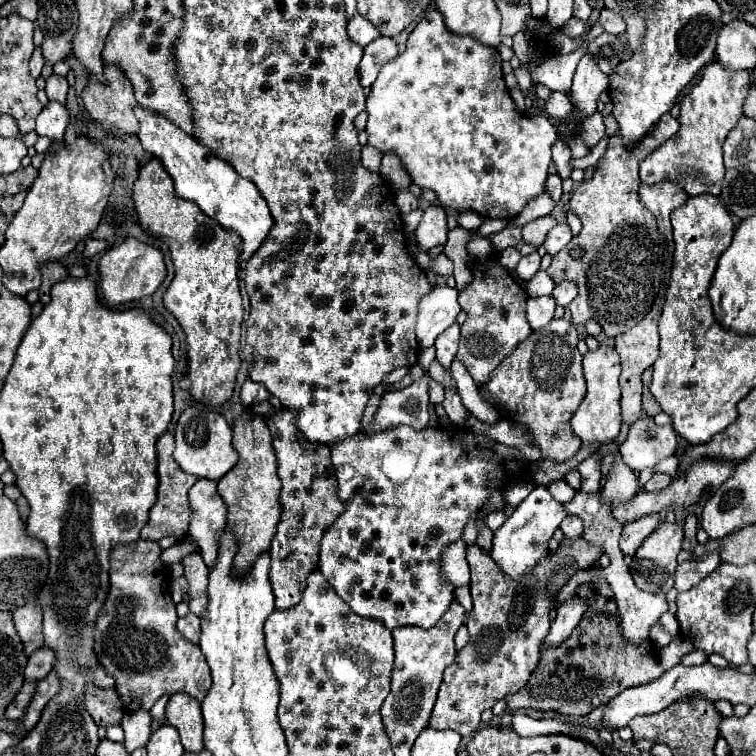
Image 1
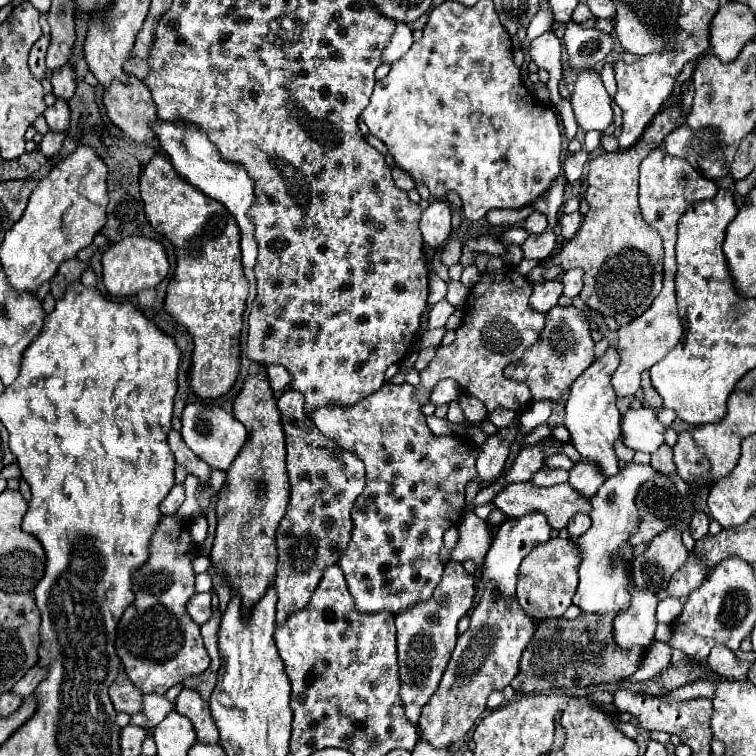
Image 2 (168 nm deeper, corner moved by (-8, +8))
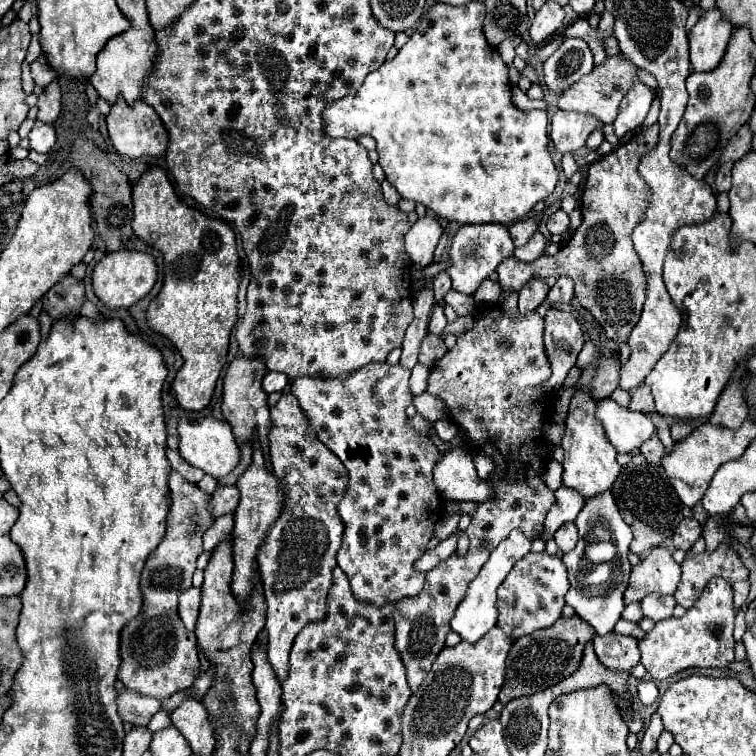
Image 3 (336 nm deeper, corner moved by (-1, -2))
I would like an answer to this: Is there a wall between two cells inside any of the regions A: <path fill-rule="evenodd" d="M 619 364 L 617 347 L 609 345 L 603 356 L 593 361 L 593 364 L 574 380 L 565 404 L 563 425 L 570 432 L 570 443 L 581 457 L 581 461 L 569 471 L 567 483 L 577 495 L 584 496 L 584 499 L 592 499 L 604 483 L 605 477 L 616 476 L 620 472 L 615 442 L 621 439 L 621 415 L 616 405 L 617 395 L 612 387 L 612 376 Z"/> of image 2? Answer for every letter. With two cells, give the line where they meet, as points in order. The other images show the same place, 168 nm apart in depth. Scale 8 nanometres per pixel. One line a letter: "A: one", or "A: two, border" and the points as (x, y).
A: two, border (581, 461), (586, 461), (593, 465), (604, 477)

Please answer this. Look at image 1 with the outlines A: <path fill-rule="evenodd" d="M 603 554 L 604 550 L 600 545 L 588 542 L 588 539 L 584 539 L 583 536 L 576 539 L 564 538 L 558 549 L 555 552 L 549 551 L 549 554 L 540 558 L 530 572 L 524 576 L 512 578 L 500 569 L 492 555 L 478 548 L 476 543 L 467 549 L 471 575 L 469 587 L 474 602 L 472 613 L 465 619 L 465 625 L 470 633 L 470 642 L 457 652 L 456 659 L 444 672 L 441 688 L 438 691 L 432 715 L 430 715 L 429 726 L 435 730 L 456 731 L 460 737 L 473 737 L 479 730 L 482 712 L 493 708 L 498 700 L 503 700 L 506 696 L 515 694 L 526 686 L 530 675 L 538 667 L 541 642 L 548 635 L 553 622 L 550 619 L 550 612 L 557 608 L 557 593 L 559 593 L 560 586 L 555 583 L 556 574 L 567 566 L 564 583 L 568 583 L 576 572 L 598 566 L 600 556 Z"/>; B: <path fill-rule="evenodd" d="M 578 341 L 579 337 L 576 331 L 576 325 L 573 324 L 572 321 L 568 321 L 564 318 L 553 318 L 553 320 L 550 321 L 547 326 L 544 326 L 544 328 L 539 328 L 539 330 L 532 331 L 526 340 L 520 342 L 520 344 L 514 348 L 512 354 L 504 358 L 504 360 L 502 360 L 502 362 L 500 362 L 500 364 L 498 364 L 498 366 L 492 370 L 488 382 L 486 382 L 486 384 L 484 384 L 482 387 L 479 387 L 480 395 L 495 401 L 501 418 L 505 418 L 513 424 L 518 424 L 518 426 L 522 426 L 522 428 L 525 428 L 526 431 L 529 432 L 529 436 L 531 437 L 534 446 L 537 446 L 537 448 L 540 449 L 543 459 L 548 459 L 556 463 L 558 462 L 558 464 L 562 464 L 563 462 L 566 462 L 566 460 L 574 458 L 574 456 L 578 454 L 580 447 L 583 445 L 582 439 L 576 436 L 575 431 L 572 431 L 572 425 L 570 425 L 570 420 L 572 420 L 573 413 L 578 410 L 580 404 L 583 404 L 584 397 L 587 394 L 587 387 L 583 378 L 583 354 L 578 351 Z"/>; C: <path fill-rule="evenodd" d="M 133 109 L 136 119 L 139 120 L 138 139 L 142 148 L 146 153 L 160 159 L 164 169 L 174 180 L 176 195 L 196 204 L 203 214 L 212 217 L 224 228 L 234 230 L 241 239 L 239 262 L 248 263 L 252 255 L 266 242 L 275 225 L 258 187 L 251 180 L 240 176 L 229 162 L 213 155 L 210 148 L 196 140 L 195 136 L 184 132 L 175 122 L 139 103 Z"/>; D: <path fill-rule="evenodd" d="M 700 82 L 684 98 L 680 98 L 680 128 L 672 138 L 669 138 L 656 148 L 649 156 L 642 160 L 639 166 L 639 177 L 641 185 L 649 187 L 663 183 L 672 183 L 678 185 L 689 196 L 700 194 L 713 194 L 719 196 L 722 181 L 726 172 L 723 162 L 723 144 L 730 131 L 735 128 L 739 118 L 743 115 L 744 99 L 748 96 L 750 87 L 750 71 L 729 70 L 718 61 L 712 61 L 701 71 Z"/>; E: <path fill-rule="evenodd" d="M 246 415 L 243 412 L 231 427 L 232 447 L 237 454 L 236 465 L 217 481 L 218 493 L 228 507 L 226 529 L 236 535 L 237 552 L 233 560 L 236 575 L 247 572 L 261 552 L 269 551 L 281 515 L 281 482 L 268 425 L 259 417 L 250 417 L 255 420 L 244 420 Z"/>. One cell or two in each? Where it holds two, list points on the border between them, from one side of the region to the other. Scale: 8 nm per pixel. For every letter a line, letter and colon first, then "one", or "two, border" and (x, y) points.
A: one
B: one
C: one
D: one
E: one

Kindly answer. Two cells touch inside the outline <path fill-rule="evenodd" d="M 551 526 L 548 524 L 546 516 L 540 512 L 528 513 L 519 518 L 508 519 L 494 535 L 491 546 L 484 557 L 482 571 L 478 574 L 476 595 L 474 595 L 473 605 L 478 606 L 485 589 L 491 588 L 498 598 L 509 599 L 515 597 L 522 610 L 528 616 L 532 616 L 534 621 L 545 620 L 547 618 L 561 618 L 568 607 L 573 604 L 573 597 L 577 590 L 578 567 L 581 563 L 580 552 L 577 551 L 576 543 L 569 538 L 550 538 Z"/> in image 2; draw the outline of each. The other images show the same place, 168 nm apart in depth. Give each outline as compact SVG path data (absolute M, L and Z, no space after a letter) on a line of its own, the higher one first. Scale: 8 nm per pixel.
M540 512L528 513L521 516L520 519L508 519L508 521L504 521L502 525L499 525L499 529L491 541L488 553L484 557L483 569L477 576L477 589L473 605L478 606L487 588L493 589L494 595L498 598L509 599L515 597L517 575L521 561L533 548L551 539L550 531L551 526L548 524L546 516L541 515Z
M571 537L552 538L533 548L521 561L517 575L515 598L522 610L537 622L547 618L561 618L573 604L580 563L580 552Z

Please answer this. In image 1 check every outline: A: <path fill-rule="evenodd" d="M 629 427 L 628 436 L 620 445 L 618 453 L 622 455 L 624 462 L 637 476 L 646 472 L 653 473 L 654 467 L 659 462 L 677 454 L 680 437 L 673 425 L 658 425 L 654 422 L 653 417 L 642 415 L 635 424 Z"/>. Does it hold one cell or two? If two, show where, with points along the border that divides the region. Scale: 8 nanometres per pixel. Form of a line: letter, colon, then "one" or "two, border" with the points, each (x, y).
A: one

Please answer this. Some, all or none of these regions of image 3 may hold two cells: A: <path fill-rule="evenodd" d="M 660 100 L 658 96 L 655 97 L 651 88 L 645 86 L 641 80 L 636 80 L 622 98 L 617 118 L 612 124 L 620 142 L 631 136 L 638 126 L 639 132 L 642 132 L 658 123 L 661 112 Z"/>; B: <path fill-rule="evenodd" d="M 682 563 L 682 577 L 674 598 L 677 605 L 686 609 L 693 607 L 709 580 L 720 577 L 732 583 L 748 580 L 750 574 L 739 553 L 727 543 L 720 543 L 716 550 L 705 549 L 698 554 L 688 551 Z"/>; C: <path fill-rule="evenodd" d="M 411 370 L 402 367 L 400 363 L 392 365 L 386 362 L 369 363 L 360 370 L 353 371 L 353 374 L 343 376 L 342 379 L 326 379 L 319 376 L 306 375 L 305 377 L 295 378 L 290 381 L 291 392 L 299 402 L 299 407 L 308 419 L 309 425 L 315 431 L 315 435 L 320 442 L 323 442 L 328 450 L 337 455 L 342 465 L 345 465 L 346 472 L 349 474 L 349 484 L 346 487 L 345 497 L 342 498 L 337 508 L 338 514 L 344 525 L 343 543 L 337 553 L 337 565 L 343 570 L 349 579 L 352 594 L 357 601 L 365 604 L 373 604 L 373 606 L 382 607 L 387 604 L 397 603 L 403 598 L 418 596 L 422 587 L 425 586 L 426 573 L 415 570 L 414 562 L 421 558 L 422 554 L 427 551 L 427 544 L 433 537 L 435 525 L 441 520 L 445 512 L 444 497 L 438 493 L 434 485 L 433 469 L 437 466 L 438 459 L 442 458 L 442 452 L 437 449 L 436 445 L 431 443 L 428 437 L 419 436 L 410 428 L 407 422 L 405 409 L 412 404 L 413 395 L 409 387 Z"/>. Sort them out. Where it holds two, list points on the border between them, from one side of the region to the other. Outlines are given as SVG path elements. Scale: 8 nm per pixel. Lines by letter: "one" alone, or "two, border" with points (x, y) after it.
A: two, border (656, 97), (650, 103), (647, 114), (640, 126)
B: one
C: one

